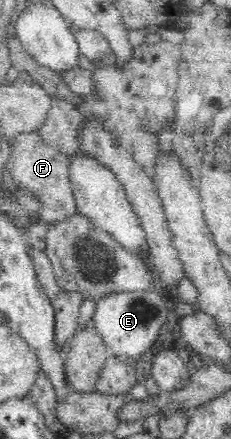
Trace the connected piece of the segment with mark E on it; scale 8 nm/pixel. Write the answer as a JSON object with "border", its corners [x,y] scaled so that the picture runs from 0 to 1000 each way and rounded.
{"border":[[[571,658],[545,665],[437,674],[416,686],[403,733],[437,770],[472,793],[489,795],[515,813],[593,813],[610,804],[645,800],[662,781],[680,777],[697,743],[723,729],[736,711],[723,702],[732,677],[714,667],[680,663],[597,663]]]}

